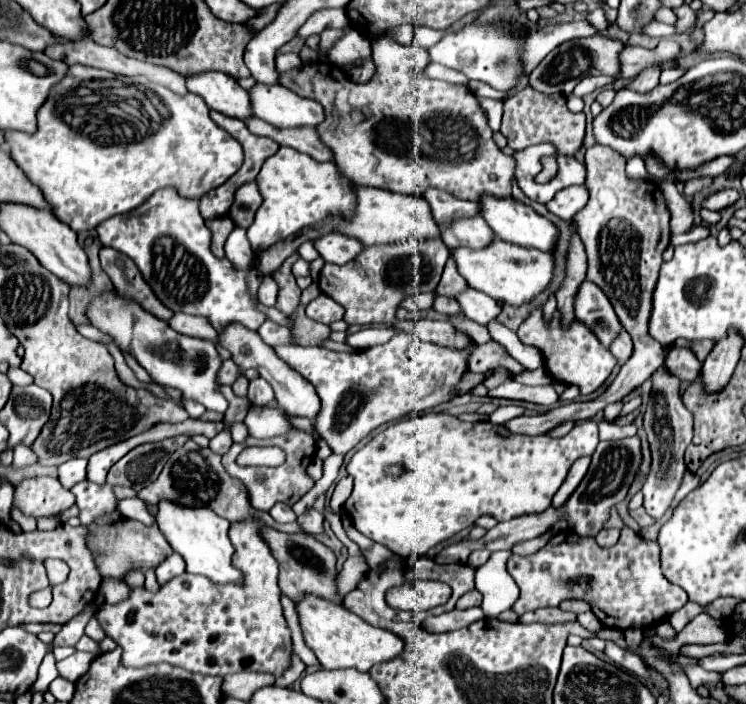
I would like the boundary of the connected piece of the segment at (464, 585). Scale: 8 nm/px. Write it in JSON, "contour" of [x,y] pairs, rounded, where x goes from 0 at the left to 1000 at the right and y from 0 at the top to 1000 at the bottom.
{"contour":[[[582,800],[582,822],[587,825],[595,825],[606,834],[606,848],[601,857],[584,862],[587,874],[590,871],[598,871],[598,868],[606,868],[611,854],[625,842],[625,839],[633,839],[635,837],[635,805],[625,803],[625,800],[603,800],[603,803],[587,803]]]}

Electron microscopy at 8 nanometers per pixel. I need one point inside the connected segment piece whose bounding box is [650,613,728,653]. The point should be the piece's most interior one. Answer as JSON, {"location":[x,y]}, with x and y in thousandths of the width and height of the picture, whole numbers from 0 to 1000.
{"location":[942,893]}

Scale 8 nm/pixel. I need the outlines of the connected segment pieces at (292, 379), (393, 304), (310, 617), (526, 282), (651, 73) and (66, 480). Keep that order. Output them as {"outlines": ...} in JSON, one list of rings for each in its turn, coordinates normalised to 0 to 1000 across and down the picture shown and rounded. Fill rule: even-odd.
{"outlines":[[[[306,462],[298,473],[295,473],[295,487],[311,501],[311,510],[319,516],[322,524],[335,524],[335,521],[346,521],[349,527],[349,536],[354,536],[367,558],[370,558],[370,567],[373,567],[373,575],[378,578],[378,584],[386,589],[386,592],[413,592],[413,595],[421,595],[429,584],[429,567],[421,555],[421,550],[402,533],[397,530],[383,513],[378,513],[370,499],[357,490],[346,473],[324,464],[324,462]]],[[[590,339],[579,342],[563,342],[555,348],[550,345],[531,345],[531,348],[507,348],[507,351],[491,351],[475,371],[464,376],[442,376],[437,374],[429,385],[426,405],[432,416],[442,419],[448,428],[453,428],[464,445],[461,456],[466,462],[499,462],[499,459],[528,459],[531,456],[531,442],[536,439],[539,428],[547,425],[550,419],[568,416],[568,413],[582,413],[584,405],[590,402],[595,374],[601,368],[601,351]]],[[[410,845],[405,857],[397,857],[397,865],[402,874],[408,911],[424,928],[434,950],[475,947],[480,953],[496,953],[501,945],[525,939],[534,930],[539,930],[539,925],[544,925],[542,908],[517,893],[499,891],[496,885],[475,874],[472,868],[461,865],[458,859],[448,859],[421,845]]],[[[662,342],[649,354],[625,354],[614,351],[609,357],[609,371],[614,374],[617,391],[627,399],[627,405],[638,413],[646,413],[665,428],[673,425],[676,433],[697,436],[716,422],[721,422],[743,396],[743,368],[735,359],[721,354],[694,351],[678,342]]],[[[874,92],[874,95],[858,101],[858,104],[839,121],[839,126],[845,126],[845,129],[855,129],[855,132],[874,129],[874,124],[882,121],[882,109],[885,109],[885,95]]],[[[94,652],[78,663],[78,680],[86,692],[97,692],[115,680],[115,652]]]]}

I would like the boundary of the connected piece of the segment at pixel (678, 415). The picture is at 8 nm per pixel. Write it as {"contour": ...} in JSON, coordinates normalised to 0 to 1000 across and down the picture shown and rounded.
{"contour":[[[877,530],[874,544],[874,564],[869,570],[866,587],[863,587],[863,609],[869,615],[871,638],[874,638],[874,666],[871,675],[861,692],[863,700],[863,720],[869,732],[877,737],[885,737],[893,723],[898,720],[898,712],[903,709],[903,700],[912,692],[914,675],[920,669],[917,661],[917,641],[928,626],[928,587],[917,578],[912,567],[912,538],[906,538],[898,530]]]}

